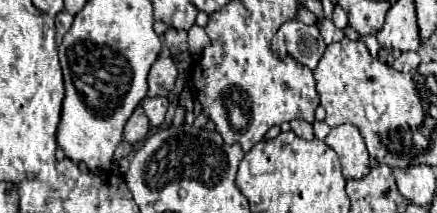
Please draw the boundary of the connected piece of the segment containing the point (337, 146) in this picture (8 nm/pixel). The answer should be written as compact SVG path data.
M342 124L330 130L324 140L340 158L344 178L364 178L370 172L370 160L366 144L356 126Z

